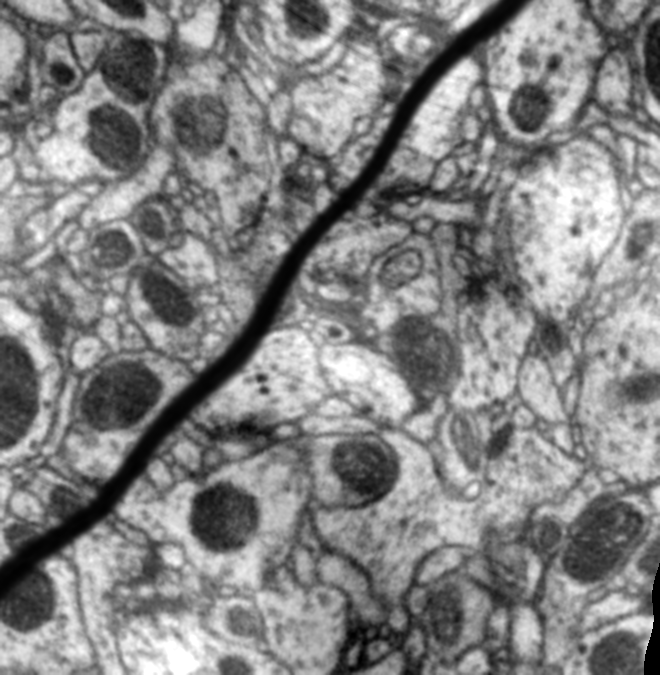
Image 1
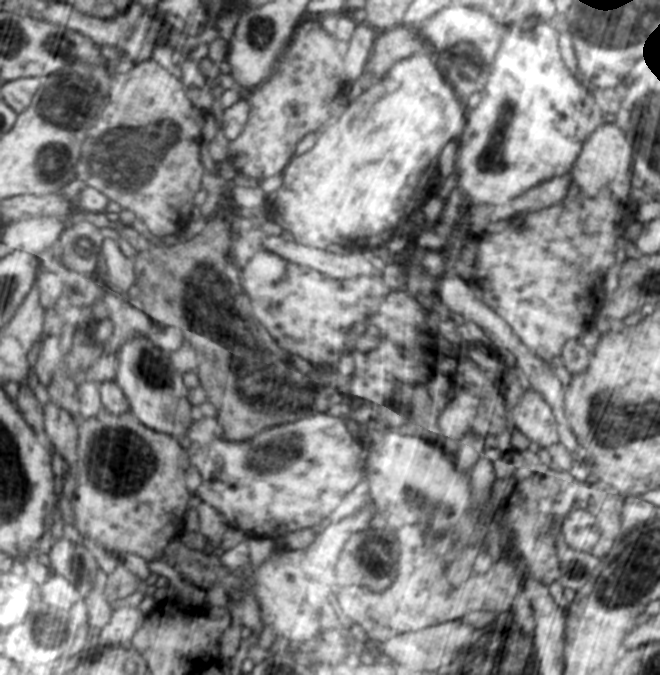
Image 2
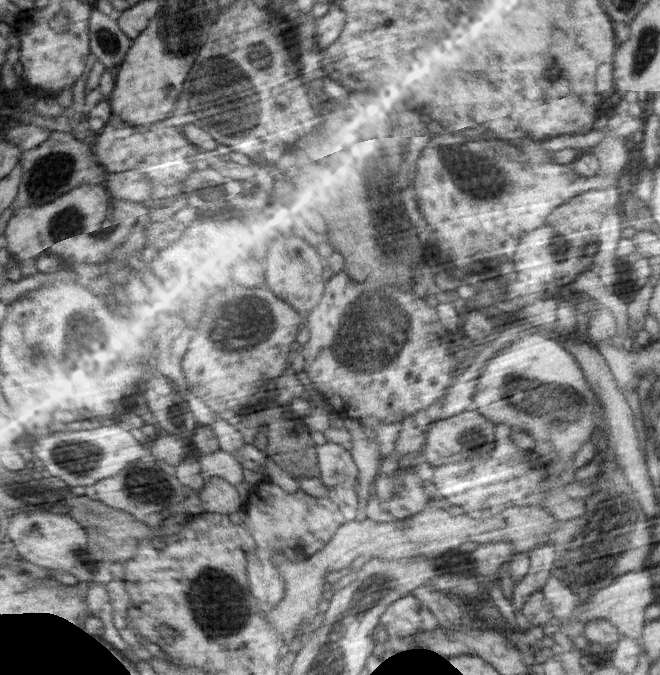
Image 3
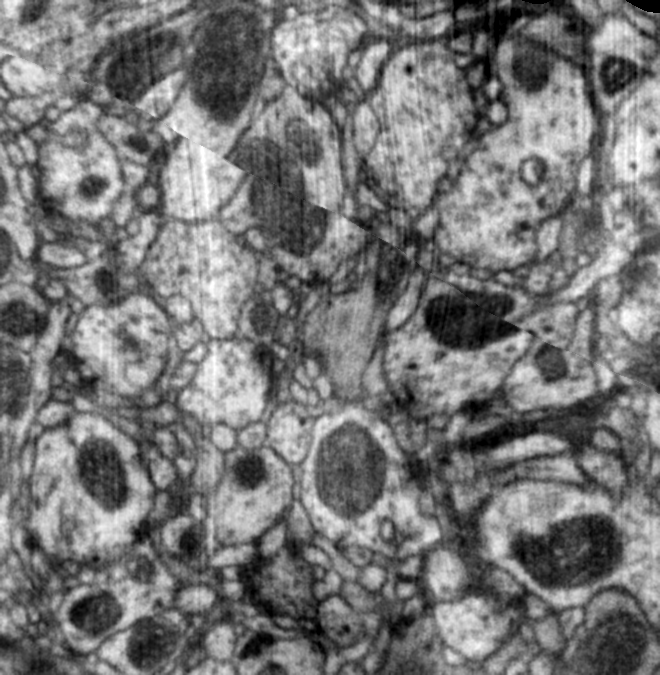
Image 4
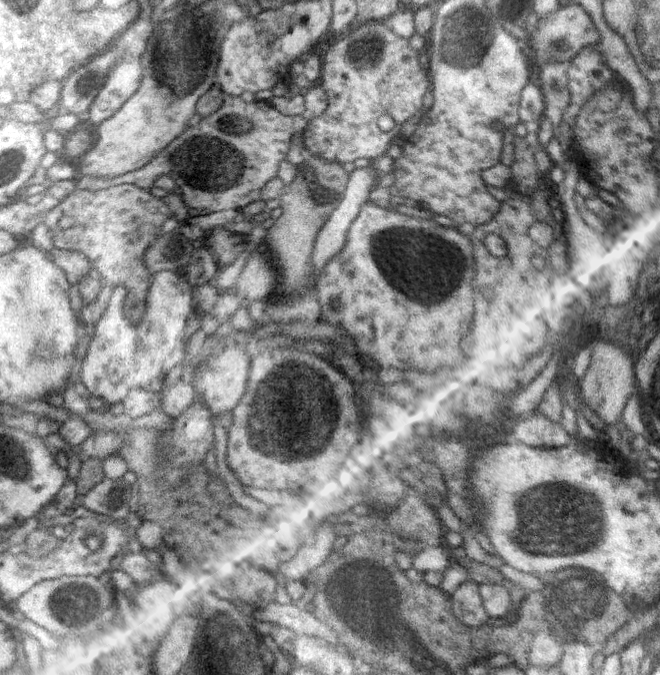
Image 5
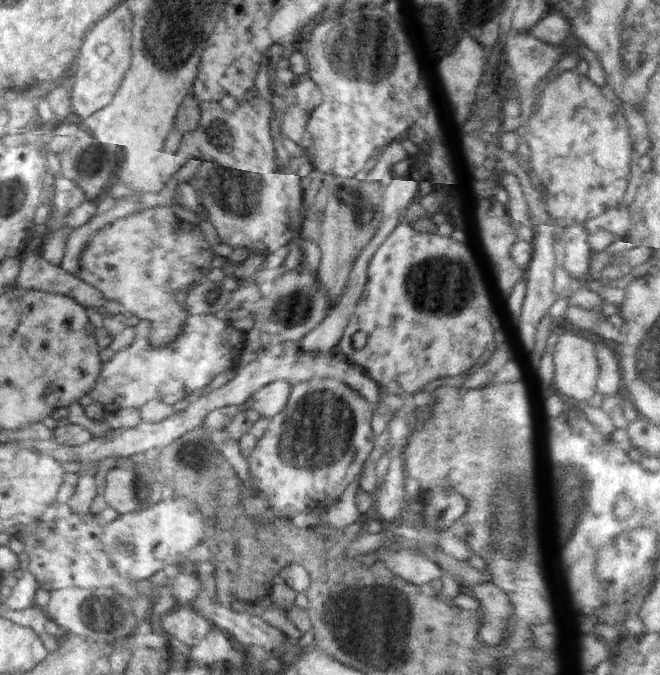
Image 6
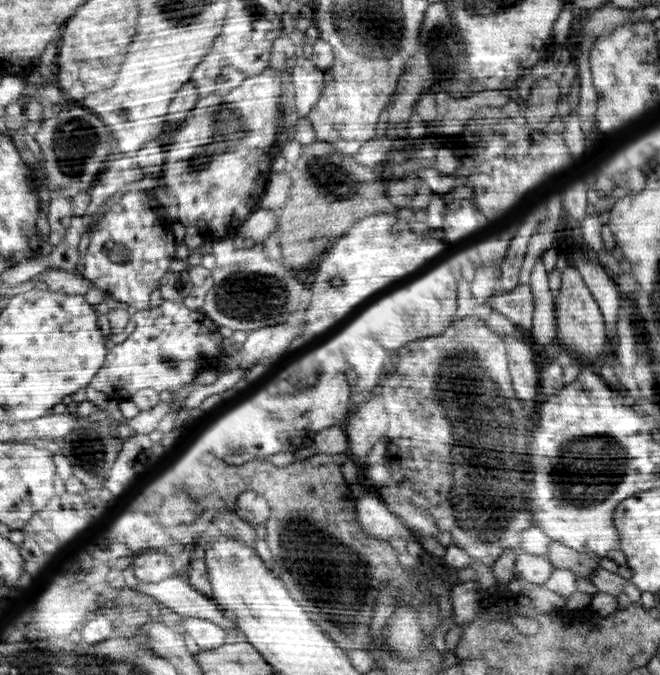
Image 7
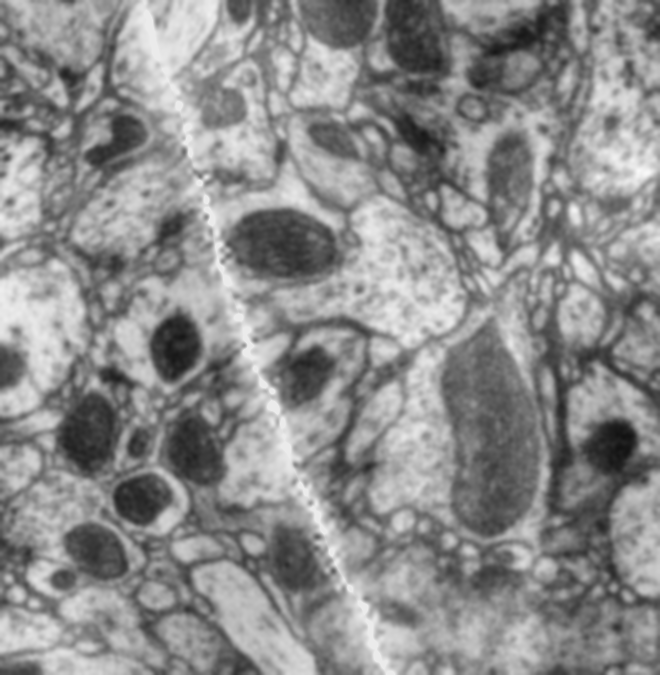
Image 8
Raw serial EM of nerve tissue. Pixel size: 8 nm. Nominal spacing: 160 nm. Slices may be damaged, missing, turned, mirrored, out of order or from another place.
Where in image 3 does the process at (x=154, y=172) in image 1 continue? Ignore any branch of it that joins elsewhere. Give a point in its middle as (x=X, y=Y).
(x=131, y=185)

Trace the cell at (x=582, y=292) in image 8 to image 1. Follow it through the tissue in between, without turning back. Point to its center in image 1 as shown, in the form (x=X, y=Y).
(x=537, y=388)

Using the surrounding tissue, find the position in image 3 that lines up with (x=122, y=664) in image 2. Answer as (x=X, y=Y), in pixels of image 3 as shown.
(x=224, y=530)

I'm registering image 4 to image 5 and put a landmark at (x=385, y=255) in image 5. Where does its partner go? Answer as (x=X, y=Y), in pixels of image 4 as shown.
(x=444, y=327)

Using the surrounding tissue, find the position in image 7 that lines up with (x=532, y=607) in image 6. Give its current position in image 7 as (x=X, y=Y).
(x=485, y=570)

